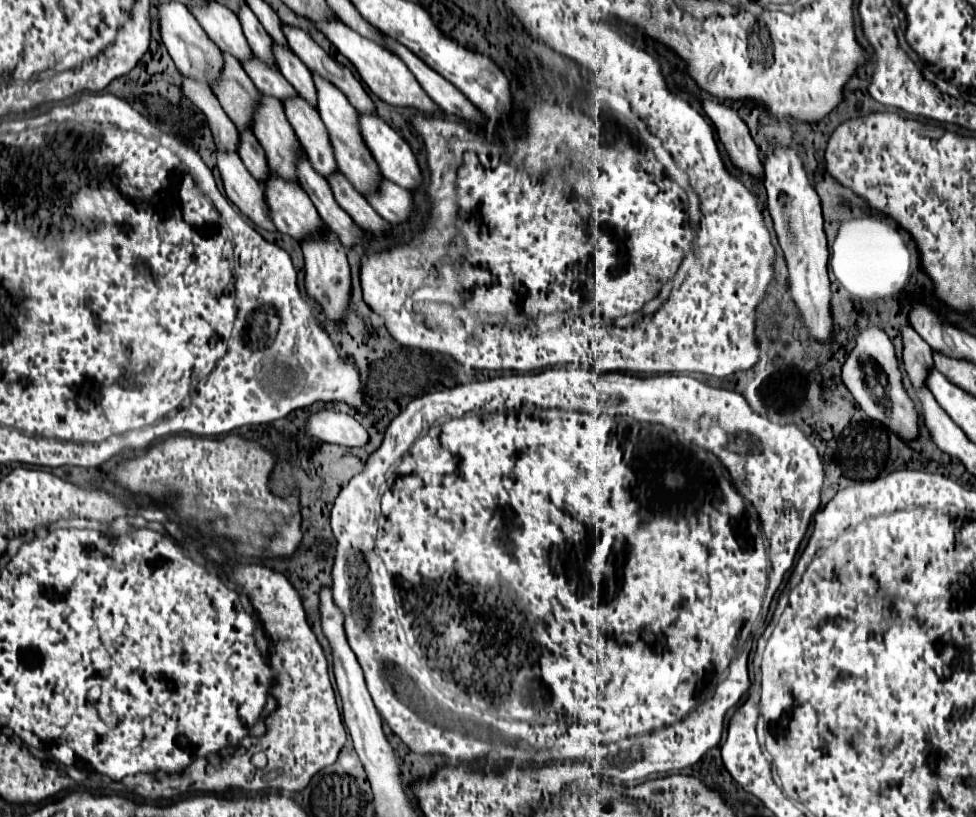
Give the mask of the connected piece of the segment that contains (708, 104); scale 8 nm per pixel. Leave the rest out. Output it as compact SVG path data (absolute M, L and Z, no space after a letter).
M707 99L703 103L705 115L711 119L715 125L717 137L723 143L731 163L751 175L757 181L763 181L763 163L759 161L757 155L757 145L753 143L747 125L741 121L737 111L733 111L729 105L725 105L719 99Z

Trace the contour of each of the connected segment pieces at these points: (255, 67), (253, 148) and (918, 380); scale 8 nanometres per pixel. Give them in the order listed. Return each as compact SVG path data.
M253 57L251 61L243 63L243 69L247 71L247 75L253 79L255 87L263 93L263 95L271 95L275 99L293 99L297 93L293 91L293 87L287 83L287 79L283 79L281 71L267 67L265 63L261 63L257 57Z
M243 133L241 135L241 145L239 145L239 157L245 163L247 171L251 175L255 175L255 179L259 179L261 183L267 183L271 171L267 167L267 157L263 153L263 147L259 145L259 141L255 139L255 135L251 133Z
M911 325L901 327L903 333L903 363L913 387L927 387L927 375L933 369L933 349L919 337Z

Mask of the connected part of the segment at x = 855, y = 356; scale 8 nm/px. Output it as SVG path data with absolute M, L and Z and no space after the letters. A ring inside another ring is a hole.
M879 325L867 327L857 335L857 343L843 365L843 383L847 385L847 389L851 391L851 395L869 419L883 423L903 443L915 441L919 437L917 407L903 385L903 373L899 367L895 347Z

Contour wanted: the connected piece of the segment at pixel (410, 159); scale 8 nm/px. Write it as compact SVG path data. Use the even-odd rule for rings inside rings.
M359 115L359 125L383 177L417 191L423 185L423 175L411 147L379 117Z

